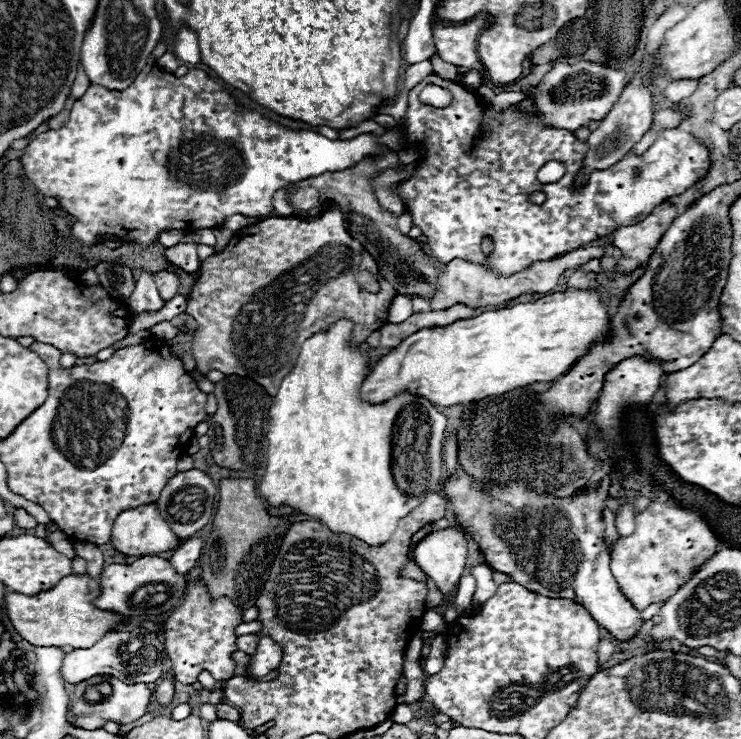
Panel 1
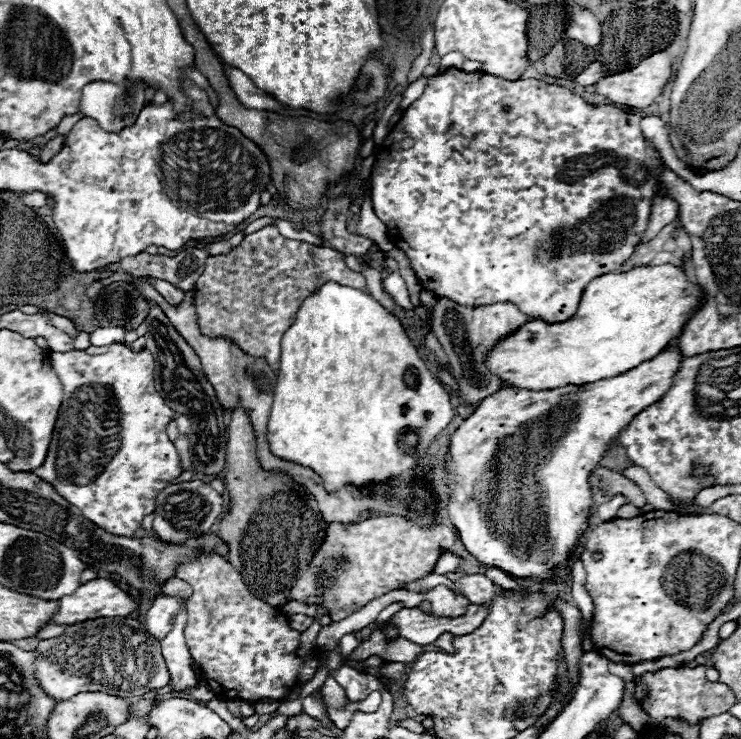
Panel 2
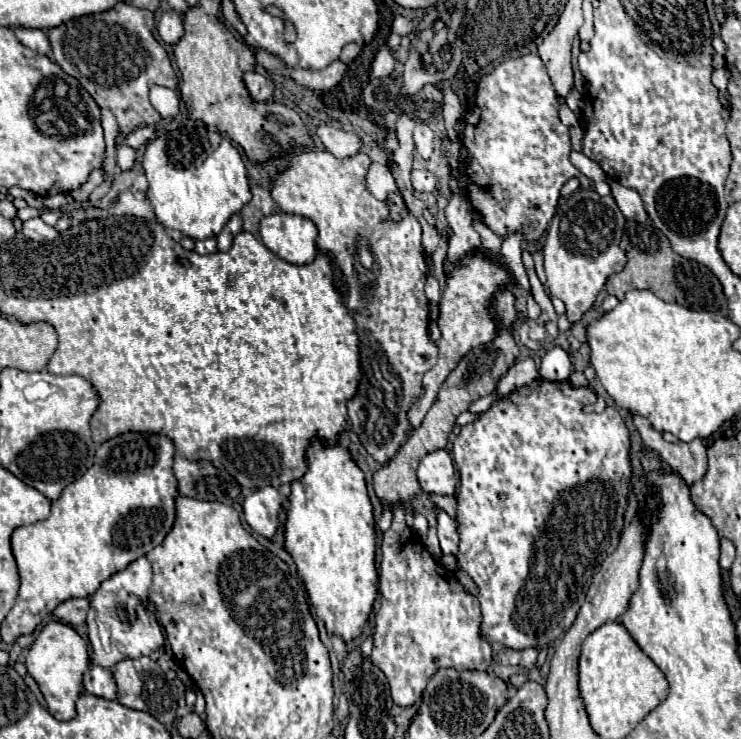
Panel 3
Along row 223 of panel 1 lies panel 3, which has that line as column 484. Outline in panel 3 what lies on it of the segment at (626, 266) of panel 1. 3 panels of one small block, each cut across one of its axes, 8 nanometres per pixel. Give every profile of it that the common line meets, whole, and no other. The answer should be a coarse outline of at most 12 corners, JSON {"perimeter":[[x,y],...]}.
{"perimeter":[[402,508],[382,538],[372,664],[394,704],[486,672],[478,600]]}

